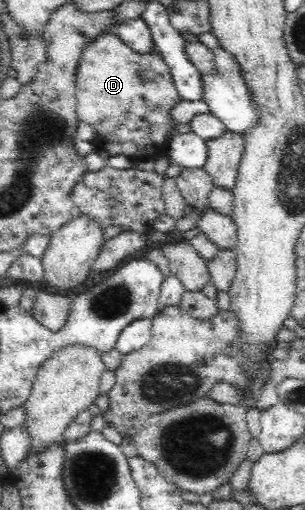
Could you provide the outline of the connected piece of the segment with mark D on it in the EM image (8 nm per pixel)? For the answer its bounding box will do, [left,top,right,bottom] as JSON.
[74,33,182,160]

